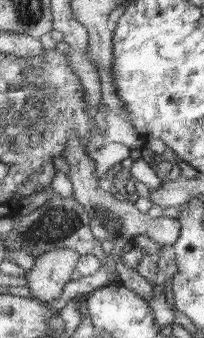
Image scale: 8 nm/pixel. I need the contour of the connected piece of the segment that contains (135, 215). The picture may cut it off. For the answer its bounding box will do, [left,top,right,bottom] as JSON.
[63,129,181,246]

